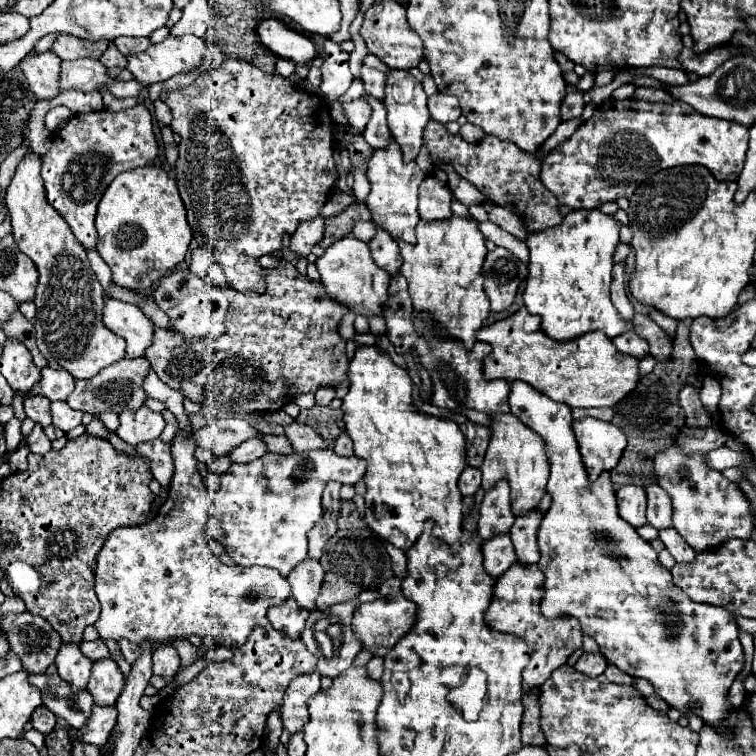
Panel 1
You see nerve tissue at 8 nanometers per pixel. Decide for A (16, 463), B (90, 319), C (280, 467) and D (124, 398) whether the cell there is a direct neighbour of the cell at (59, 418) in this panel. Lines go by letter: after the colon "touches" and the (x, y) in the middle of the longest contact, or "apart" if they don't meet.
A: apart
B: apart
C: apart
D: touches (73, 408)

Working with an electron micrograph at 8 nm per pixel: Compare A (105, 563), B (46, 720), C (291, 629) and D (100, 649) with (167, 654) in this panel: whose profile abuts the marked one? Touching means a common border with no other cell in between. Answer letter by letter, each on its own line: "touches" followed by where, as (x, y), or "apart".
A: touches (162, 643)
B: apart
C: apart
D: apart

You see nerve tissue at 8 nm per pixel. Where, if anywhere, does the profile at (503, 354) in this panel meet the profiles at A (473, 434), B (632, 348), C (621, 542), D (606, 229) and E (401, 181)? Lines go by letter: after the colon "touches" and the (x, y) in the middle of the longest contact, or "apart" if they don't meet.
A: apart
B: touches (622, 351)
C: touches (542, 393)
D: touches (564, 339)
E: apart

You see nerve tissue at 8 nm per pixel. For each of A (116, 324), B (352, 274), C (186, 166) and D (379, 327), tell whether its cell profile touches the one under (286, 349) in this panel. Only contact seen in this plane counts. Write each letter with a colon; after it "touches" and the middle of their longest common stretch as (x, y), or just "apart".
A: touches (152, 341)
B: touches (332, 298)
C: touches (248, 293)
D: apart

